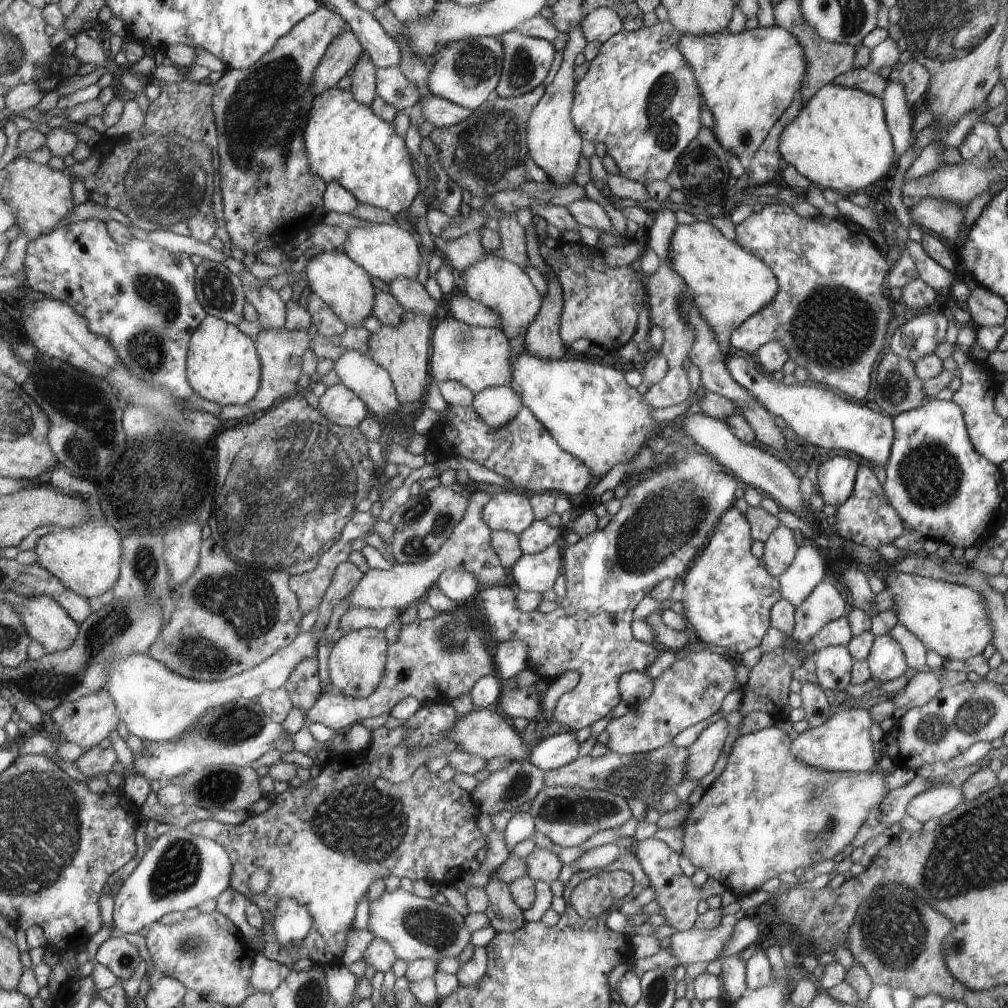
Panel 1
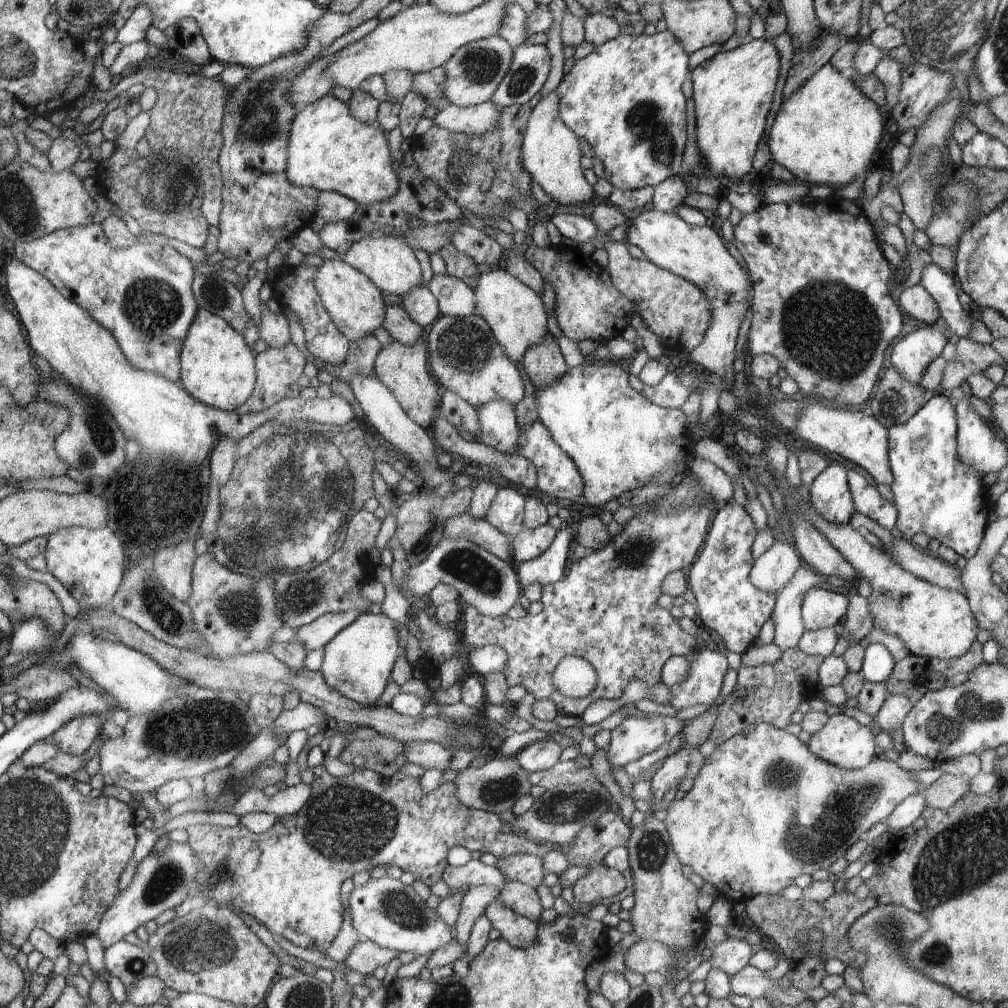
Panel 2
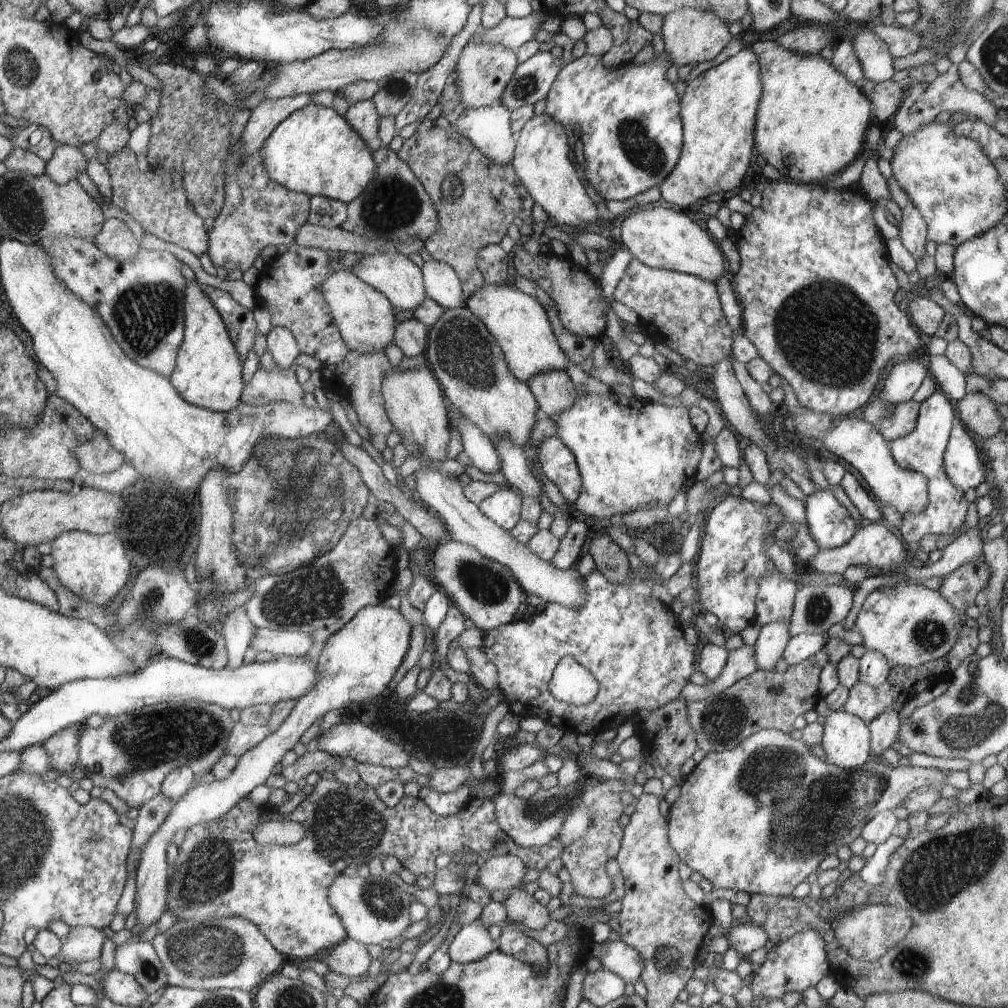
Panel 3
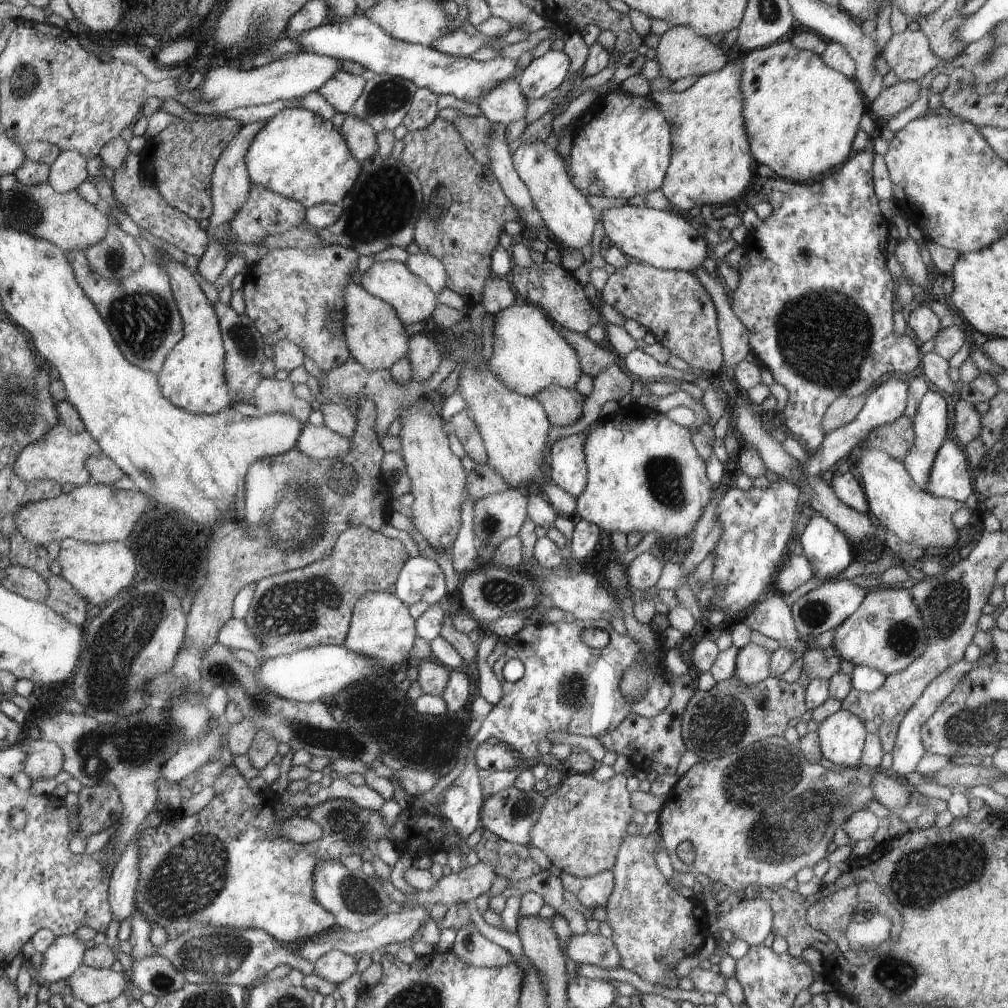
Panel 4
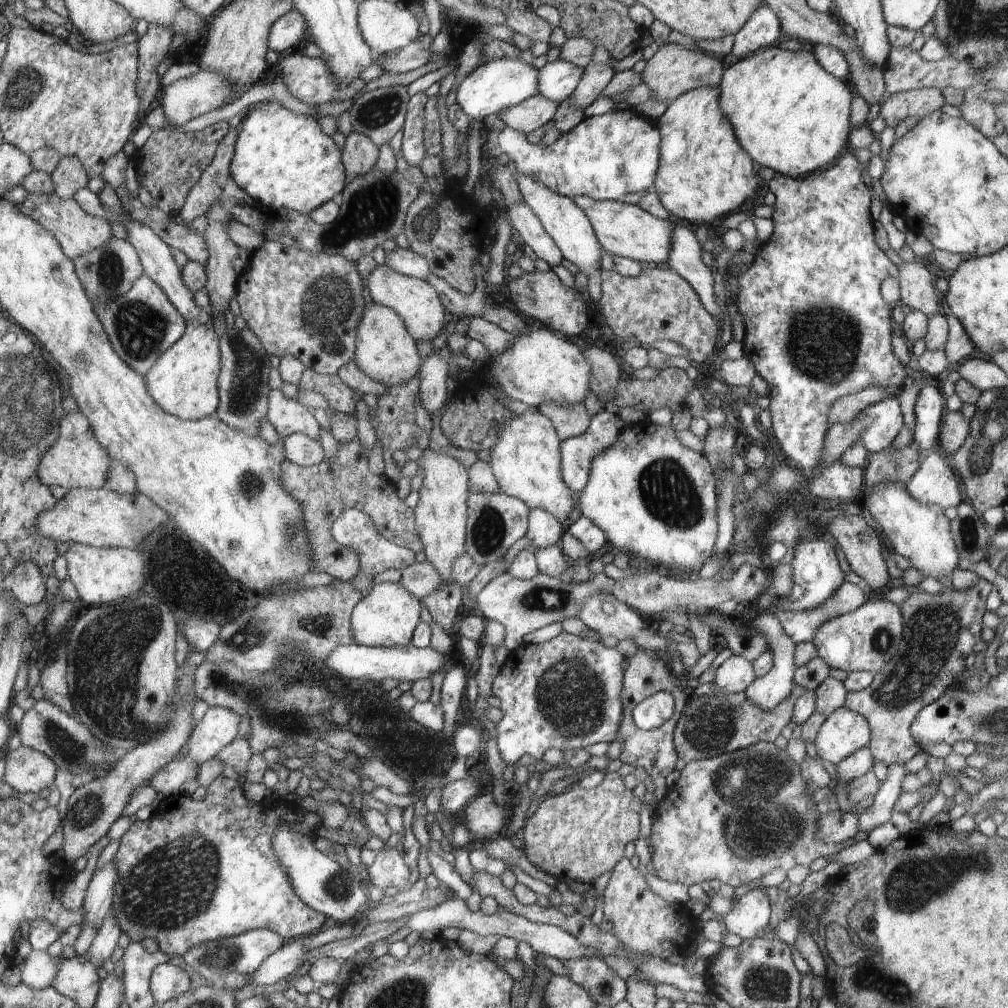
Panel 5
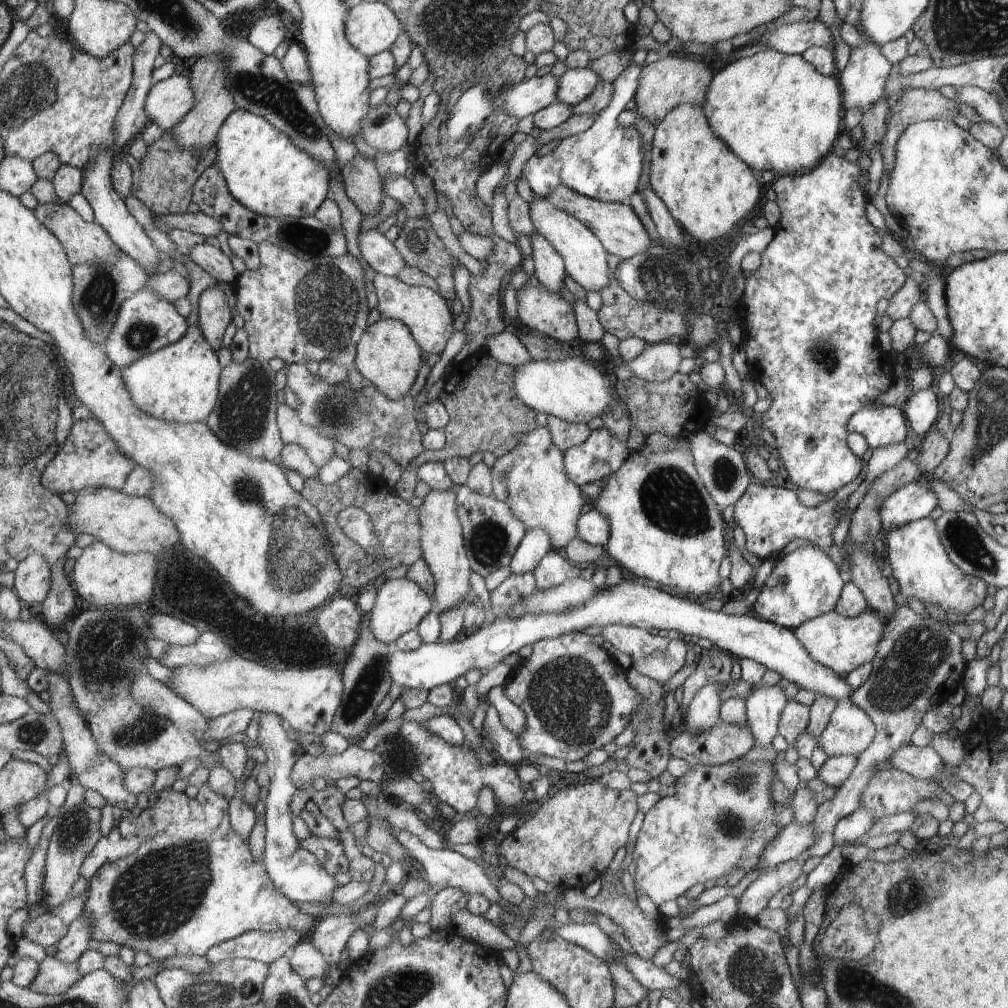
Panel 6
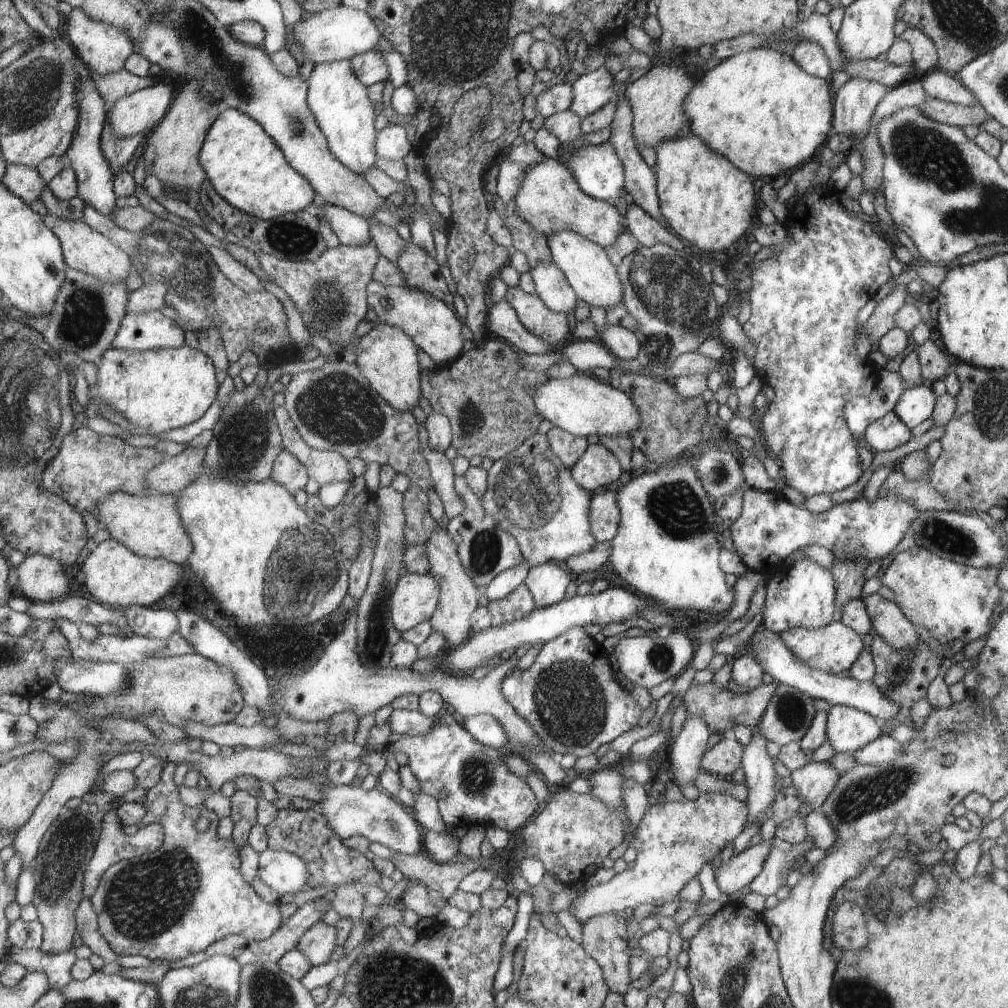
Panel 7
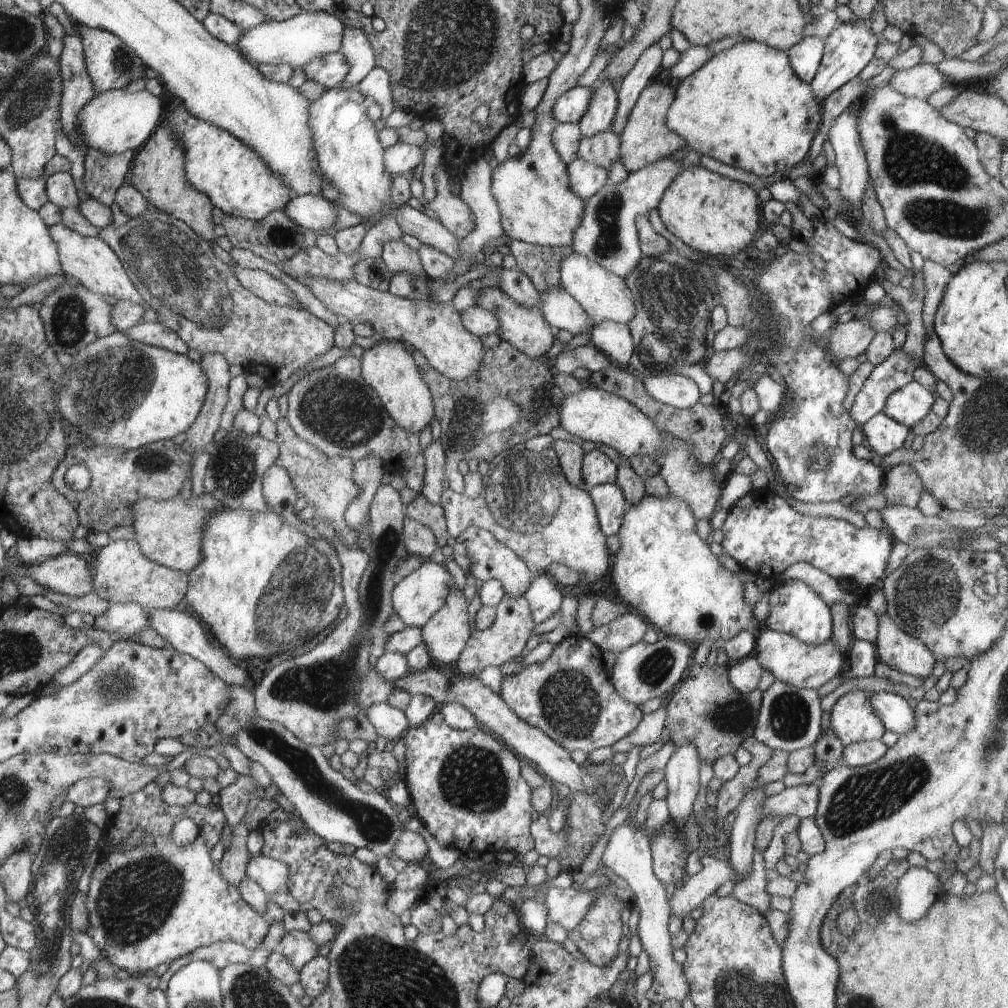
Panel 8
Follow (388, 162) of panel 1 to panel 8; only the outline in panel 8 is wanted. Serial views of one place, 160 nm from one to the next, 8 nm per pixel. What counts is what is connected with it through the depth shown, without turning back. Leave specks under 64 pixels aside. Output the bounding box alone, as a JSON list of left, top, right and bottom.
[162,99,294,221]

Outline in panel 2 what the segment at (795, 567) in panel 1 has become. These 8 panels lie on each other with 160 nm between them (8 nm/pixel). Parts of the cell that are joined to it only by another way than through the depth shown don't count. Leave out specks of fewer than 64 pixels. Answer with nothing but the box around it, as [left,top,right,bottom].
[769,563,848,651]

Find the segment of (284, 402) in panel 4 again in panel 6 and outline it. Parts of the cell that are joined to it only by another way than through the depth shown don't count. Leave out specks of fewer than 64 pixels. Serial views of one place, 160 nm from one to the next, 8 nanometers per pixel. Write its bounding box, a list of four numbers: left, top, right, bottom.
[276,404,335,469]

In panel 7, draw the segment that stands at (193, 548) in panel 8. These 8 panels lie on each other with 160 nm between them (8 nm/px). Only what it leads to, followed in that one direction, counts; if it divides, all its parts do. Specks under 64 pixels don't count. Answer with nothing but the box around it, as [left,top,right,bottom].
[98,492,193,566]

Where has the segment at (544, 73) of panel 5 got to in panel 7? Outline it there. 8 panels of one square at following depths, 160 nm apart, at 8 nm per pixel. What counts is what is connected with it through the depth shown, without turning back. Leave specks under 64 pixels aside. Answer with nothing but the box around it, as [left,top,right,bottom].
[569,66,617,118]

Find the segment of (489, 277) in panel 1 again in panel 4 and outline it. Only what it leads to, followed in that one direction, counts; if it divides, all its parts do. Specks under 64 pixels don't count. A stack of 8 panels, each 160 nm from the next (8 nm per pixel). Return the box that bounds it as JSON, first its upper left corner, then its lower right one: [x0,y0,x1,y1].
[488,299,582,398]

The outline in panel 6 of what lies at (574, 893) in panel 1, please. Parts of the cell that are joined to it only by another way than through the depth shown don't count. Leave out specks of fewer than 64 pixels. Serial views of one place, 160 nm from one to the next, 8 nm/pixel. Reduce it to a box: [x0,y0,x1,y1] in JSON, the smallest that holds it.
[498,779,638,891]

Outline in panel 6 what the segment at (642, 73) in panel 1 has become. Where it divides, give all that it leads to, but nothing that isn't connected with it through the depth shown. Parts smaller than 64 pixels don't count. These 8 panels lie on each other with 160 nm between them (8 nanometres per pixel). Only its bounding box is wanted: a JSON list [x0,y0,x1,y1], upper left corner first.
[521,62,644,203]

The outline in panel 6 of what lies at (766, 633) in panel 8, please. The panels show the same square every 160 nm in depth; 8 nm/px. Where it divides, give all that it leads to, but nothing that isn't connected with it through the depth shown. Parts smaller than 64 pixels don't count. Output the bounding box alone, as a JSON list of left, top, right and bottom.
[794,609,887,674]

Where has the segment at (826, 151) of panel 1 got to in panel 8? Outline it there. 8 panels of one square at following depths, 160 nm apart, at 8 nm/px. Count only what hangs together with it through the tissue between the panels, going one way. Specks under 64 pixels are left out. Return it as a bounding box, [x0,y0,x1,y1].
[667,40,823,178]

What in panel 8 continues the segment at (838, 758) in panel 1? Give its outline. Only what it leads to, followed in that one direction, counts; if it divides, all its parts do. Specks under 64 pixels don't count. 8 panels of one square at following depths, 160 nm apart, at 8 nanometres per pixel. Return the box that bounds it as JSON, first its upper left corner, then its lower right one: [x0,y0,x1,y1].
[830,690,885,746]

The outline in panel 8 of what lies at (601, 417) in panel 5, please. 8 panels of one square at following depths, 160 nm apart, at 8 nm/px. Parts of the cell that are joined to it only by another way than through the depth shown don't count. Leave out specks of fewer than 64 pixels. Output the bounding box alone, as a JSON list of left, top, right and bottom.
[581,449,618,491]

